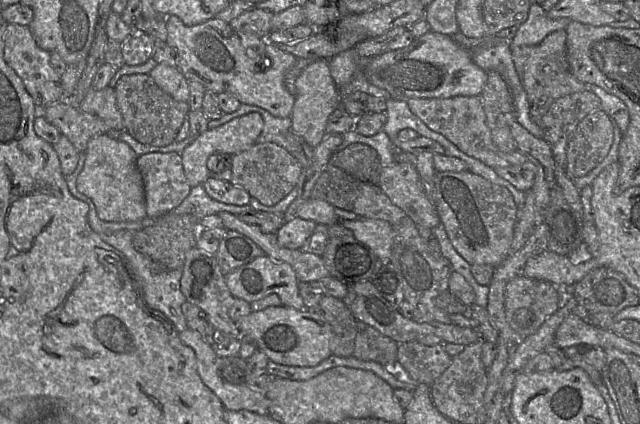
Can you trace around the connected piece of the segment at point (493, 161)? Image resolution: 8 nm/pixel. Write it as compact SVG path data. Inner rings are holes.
M454 96L450 98L410 98L408 106L431 130L445 136L462 152L476 158L491 168L521 165L528 158L519 150L501 152L492 140L486 122L486 114L481 96Z

